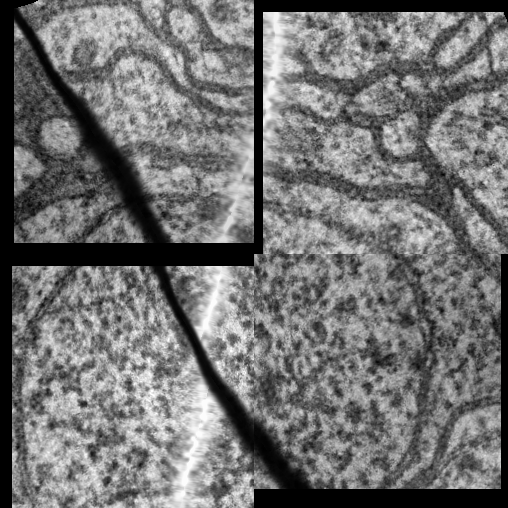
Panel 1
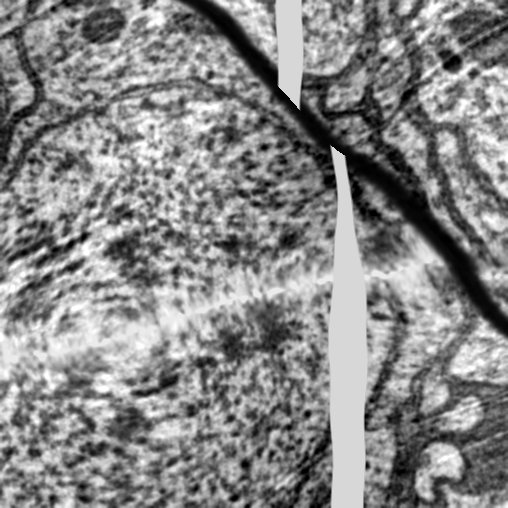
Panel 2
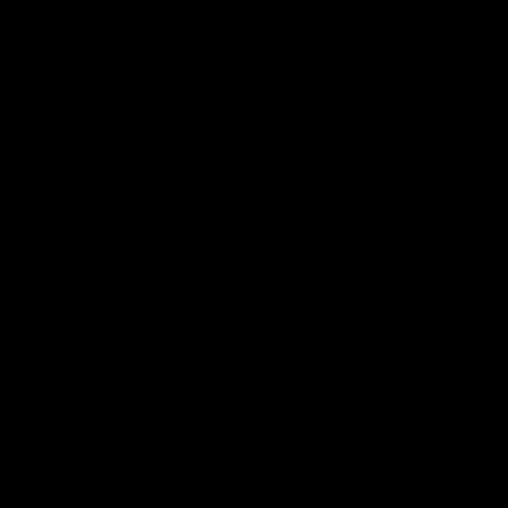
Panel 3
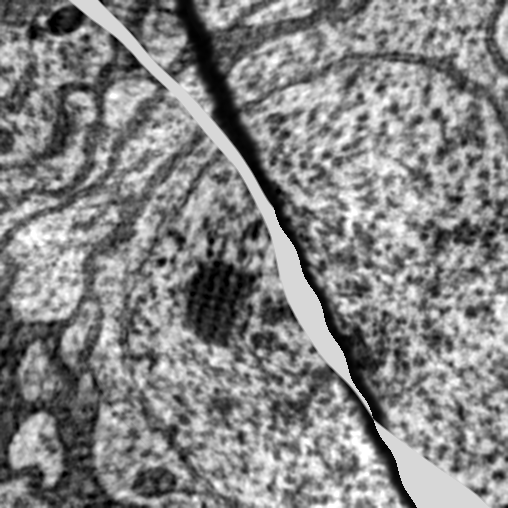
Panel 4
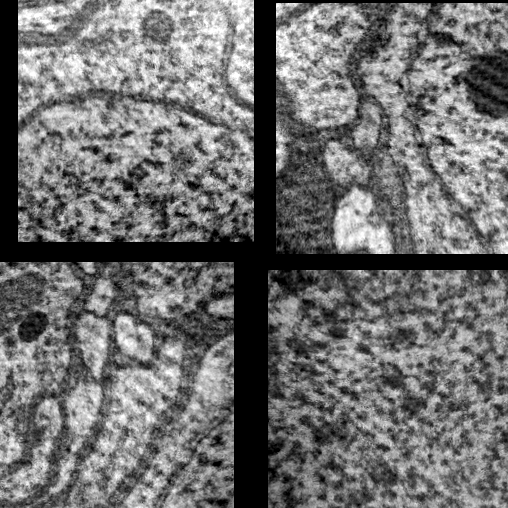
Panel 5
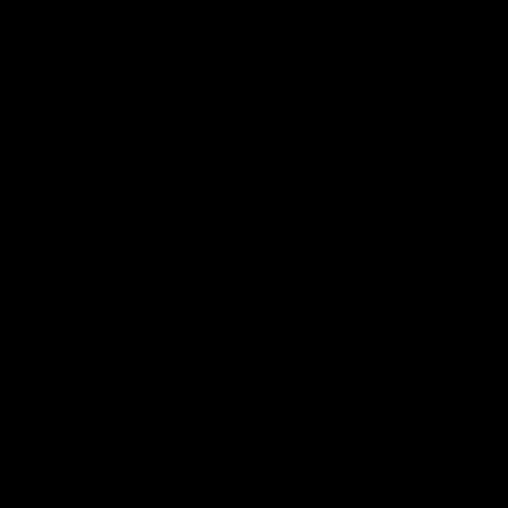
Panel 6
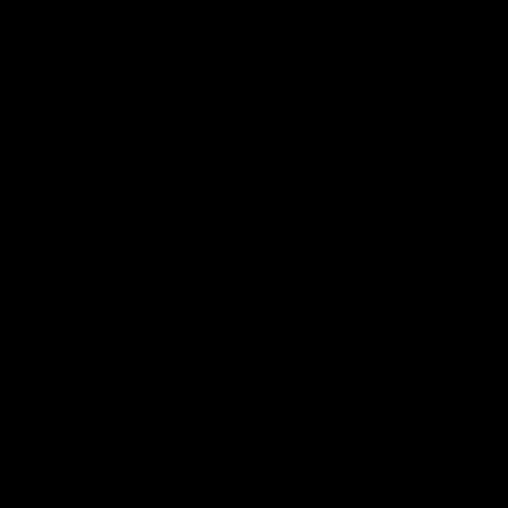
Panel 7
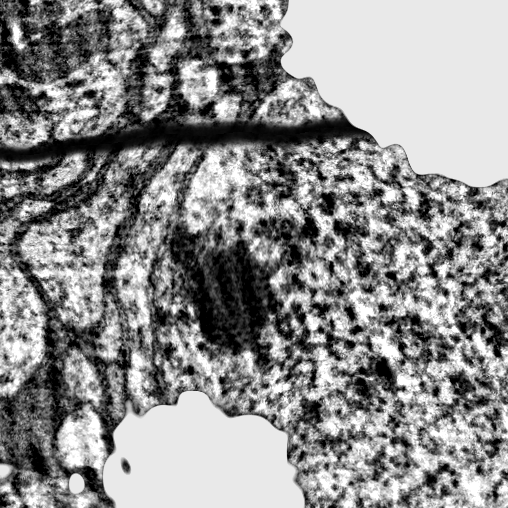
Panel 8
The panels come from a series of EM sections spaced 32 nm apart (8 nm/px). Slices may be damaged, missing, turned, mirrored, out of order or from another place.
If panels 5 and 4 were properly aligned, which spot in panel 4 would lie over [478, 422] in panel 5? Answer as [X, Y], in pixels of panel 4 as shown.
[435, 381]

